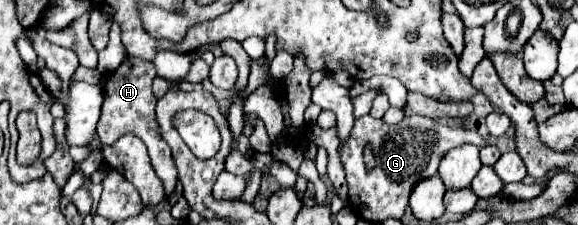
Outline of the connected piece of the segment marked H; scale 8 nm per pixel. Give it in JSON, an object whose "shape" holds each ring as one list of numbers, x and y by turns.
{"shape":[[127,58,115,72,111,72,105,78,105,86,103,86,105,102,103,102,103,112,97,124,97,134,105,146,113,146,123,134,135,134,137,138,141,138,143,144,147,146,155,174,163,180,165,198,169,198,177,184,177,168,171,158,171,148,163,140,157,118,155,118,157,98,151,92,151,82,155,76,157,76,155,66,141,58]]}

